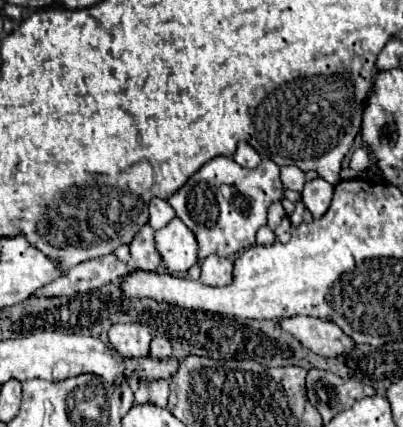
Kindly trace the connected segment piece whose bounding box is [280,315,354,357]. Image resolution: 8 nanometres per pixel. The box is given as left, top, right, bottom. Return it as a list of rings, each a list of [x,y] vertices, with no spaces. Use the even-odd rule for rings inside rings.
[[[296,315],[290,319],[282,319],[280,327],[294,335],[304,347],[320,353],[324,357],[334,357],[340,353],[348,353],[354,341],[332,321],[322,321],[318,317]]]

